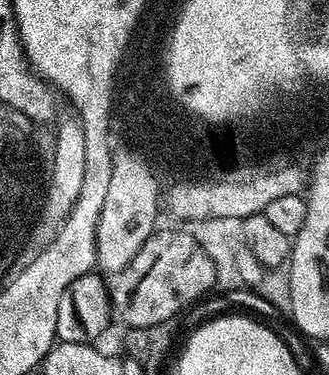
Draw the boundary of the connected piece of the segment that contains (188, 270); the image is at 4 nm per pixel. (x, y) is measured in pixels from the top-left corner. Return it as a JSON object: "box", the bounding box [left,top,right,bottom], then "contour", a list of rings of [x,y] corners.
{"box":[109,230,216,328],"contour":[[[161,230],[151,235],[131,262],[113,275],[109,283],[110,305],[123,327],[148,328],[177,319],[185,306],[215,289],[216,268],[197,240],[189,232]]]}

